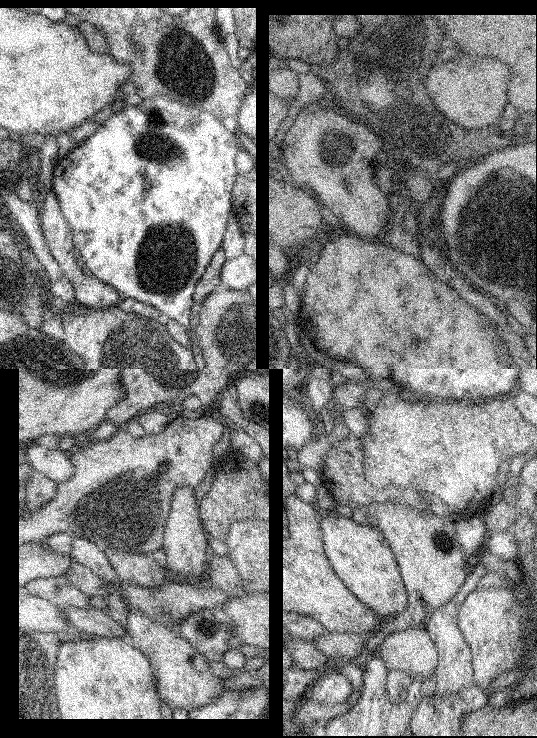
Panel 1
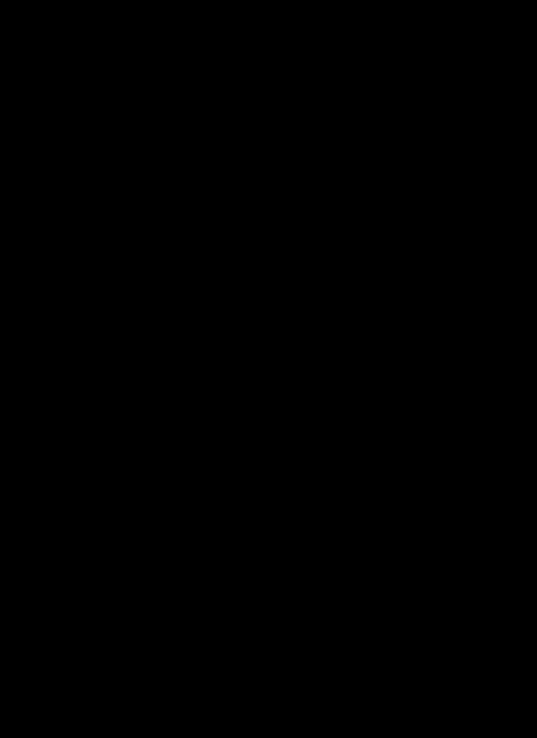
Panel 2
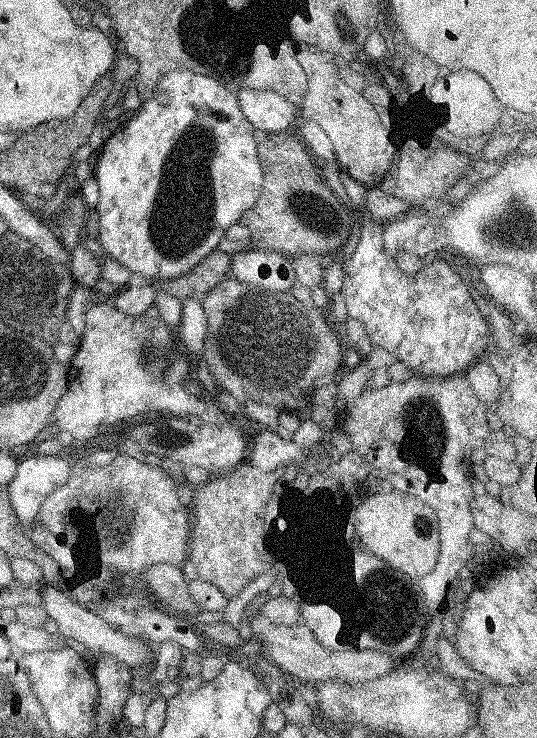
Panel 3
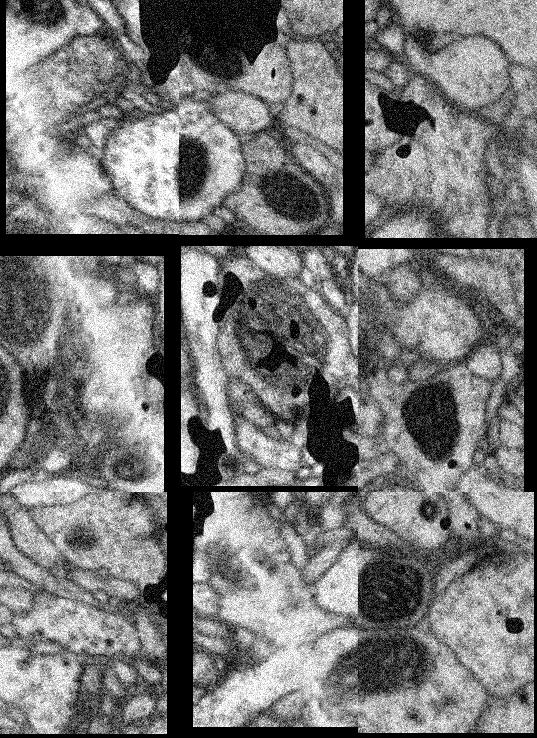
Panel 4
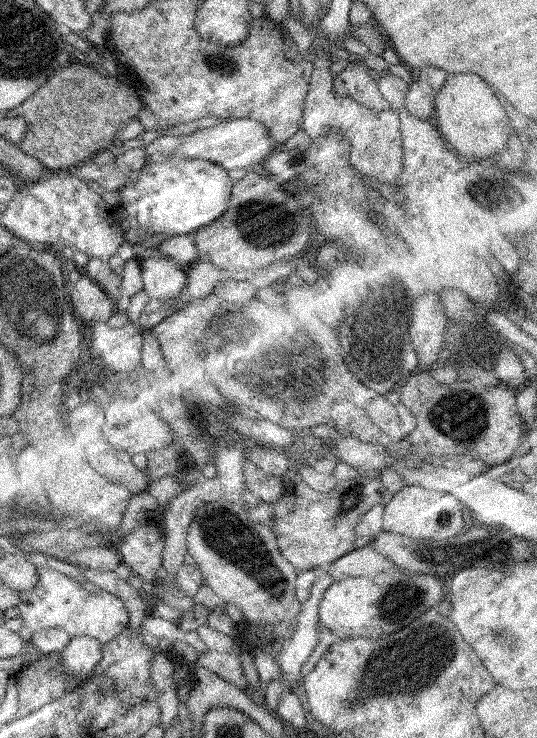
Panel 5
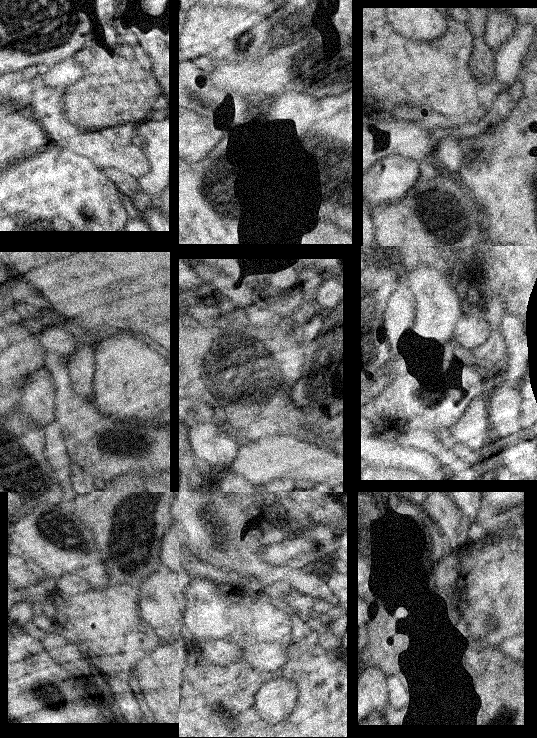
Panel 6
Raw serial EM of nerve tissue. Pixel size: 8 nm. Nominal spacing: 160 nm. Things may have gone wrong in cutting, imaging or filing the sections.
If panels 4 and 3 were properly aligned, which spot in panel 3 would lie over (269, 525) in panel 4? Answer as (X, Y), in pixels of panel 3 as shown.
(255, 534)

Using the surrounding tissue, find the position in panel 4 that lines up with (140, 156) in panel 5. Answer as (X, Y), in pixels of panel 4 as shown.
(157, 123)

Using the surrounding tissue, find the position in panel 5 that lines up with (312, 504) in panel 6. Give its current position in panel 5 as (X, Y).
(148, 486)

